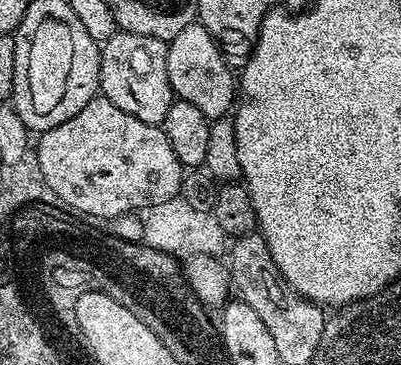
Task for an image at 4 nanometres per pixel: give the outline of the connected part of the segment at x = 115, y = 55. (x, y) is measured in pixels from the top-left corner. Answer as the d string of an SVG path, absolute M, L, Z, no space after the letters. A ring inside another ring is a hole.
M117 32L109 41L102 43L99 51L99 88L102 97L117 104L121 112L129 112L129 116L137 116L137 120L145 120L145 124L162 124L173 101L167 43L153 36Z

